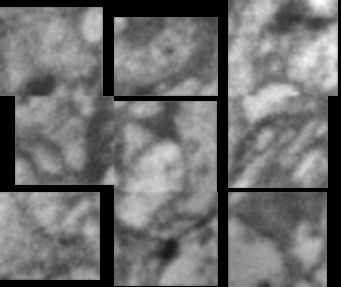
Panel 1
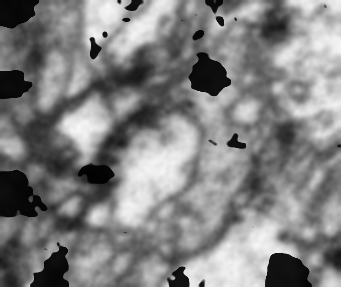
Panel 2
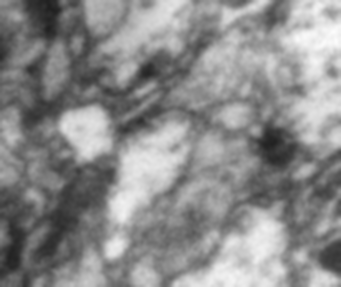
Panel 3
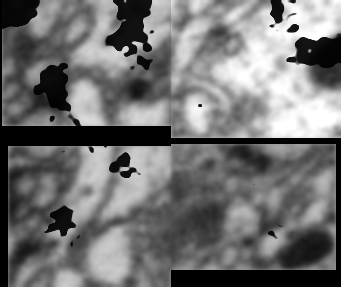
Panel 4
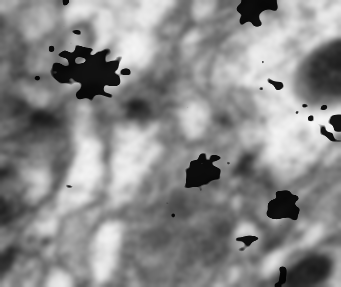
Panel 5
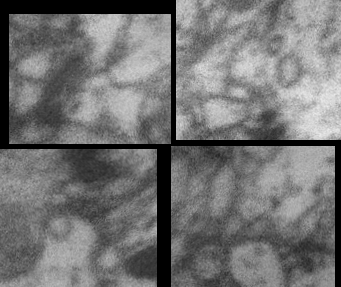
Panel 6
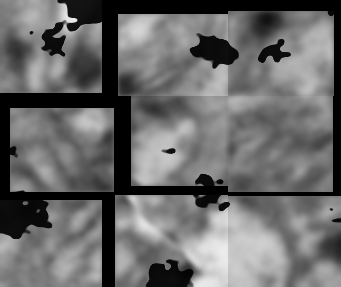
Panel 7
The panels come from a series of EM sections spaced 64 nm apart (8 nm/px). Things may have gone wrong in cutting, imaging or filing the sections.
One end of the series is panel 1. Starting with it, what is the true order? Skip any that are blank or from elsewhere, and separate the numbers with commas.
1, 7, 2, 3, 6, 4, 5

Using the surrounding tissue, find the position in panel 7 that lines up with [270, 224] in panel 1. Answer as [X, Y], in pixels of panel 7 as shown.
[272, 212]

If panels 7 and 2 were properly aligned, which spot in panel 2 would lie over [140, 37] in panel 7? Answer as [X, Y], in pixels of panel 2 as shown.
[149, 31]

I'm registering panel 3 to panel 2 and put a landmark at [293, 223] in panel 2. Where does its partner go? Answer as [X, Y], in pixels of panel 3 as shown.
[294, 220]

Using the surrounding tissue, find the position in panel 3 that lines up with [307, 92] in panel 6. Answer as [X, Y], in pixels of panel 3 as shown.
[305, 99]

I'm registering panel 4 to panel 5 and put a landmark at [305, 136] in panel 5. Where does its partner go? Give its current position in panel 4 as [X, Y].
[304, 130]

